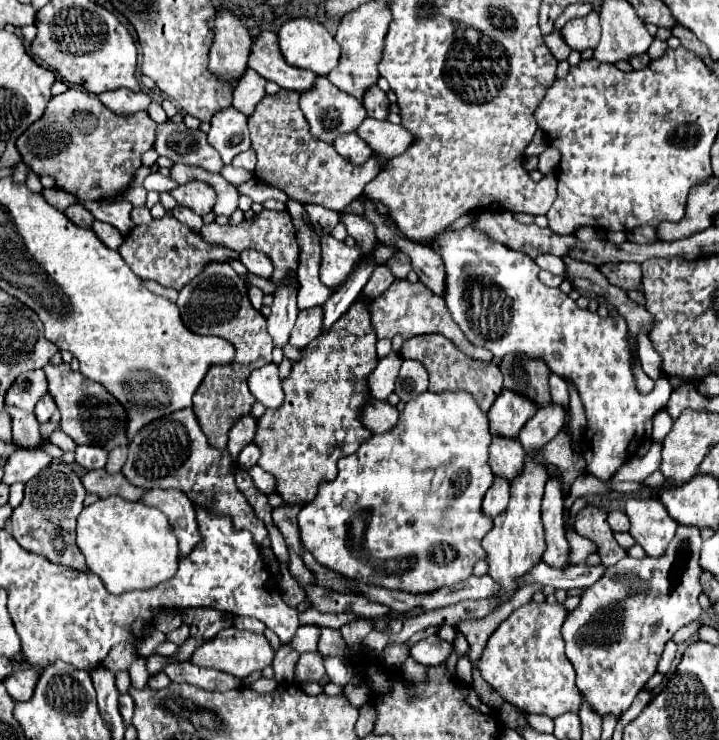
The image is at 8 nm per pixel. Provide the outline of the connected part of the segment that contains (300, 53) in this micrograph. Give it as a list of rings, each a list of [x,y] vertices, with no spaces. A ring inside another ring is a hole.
[[[308,19],[286,21],[278,31],[280,51],[288,65],[328,75],[340,59],[340,47],[324,25]]]

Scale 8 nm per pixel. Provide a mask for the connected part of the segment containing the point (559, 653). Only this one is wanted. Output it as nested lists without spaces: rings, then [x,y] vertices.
[[[534,603],[516,609],[500,627],[490,635],[480,659],[478,669],[482,679],[502,695],[504,701],[514,703],[529,714],[546,715],[555,719],[566,711],[578,711],[580,693],[574,681],[574,667],[564,655],[564,641],[560,627],[566,619],[560,603]]]

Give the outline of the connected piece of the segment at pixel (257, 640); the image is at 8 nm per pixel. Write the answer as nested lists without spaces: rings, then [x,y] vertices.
[[[236,627],[222,629],[214,639],[206,641],[202,647],[194,651],[190,657],[190,663],[200,665],[200,667],[212,667],[230,675],[236,675],[240,679],[248,677],[254,671],[262,671],[264,667],[272,665],[274,659],[274,649],[270,647],[268,639],[262,633],[250,633],[250,631],[238,631]]]

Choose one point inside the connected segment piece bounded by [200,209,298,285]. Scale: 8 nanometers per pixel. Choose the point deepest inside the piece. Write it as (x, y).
(271, 232)

